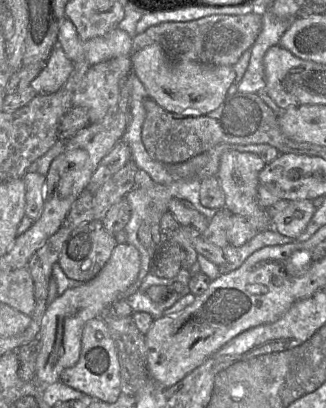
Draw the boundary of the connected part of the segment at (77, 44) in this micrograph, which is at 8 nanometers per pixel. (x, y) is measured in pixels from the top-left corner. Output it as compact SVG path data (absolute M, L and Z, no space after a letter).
M65 18L59 28L57 45L72 62L88 62L91 66L119 56L130 56L133 38L117 28L107 34L83 41L76 27Z

